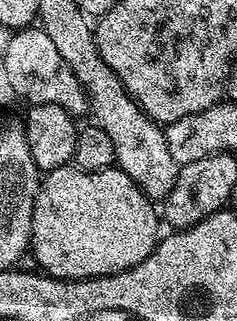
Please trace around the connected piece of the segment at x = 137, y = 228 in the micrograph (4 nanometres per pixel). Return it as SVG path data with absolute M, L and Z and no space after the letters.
M64 167L50 170L42 178L35 197L31 220L30 252L34 253L39 269L48 277L80 281L86 277L104 277L132 269L151 254L160 240L161 217L150 197L146 197L117 167L86 173L83 169Z

